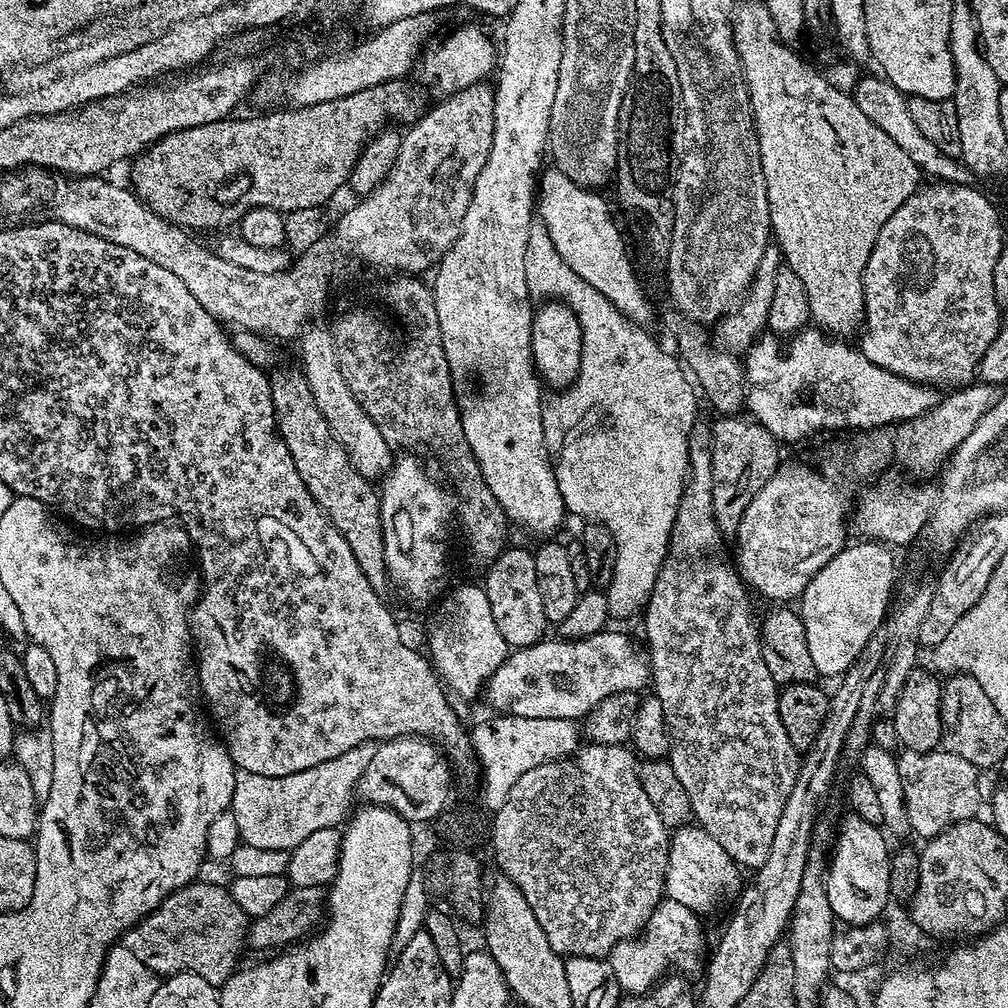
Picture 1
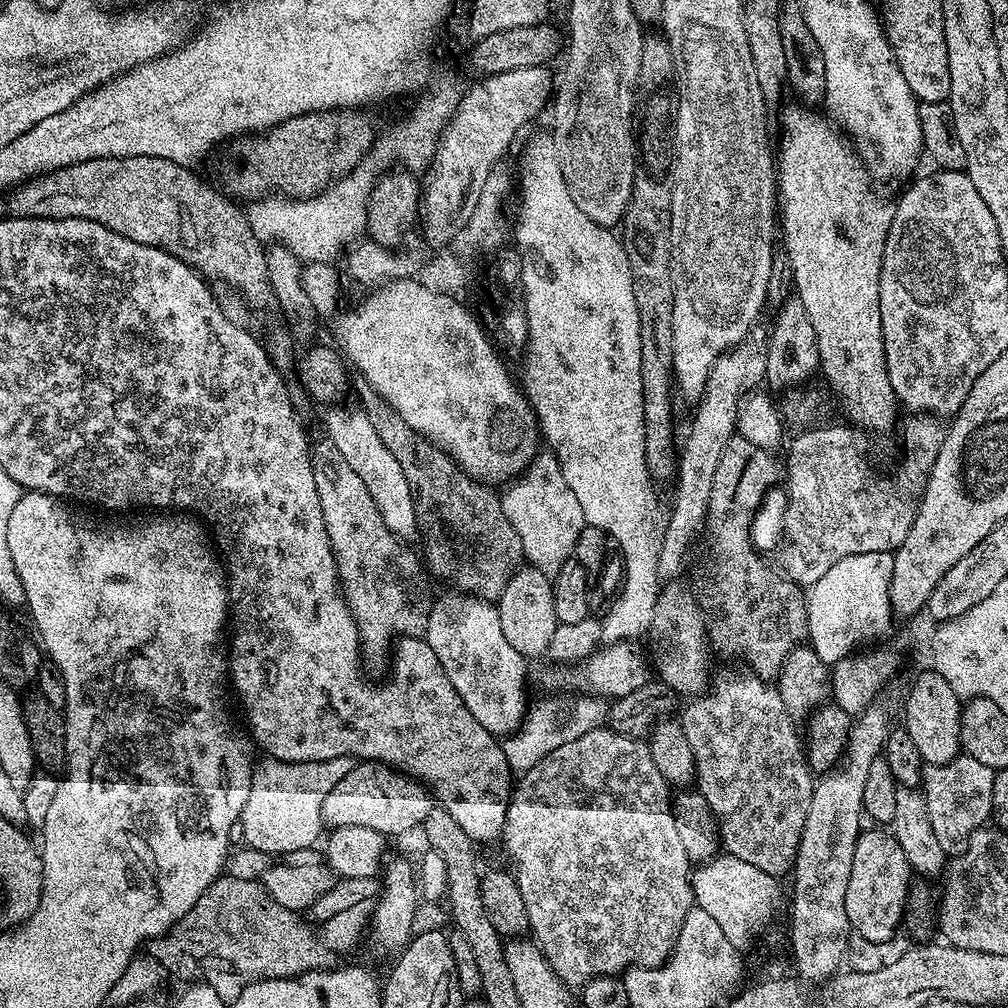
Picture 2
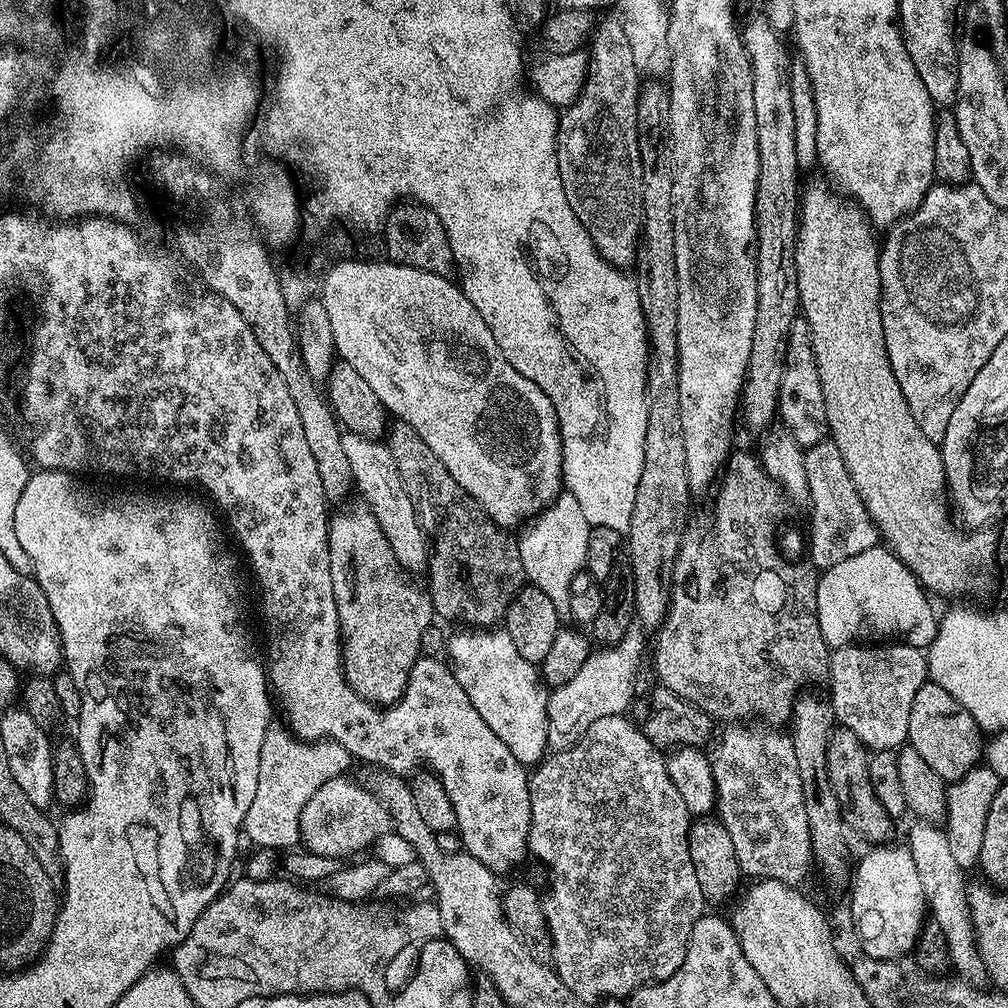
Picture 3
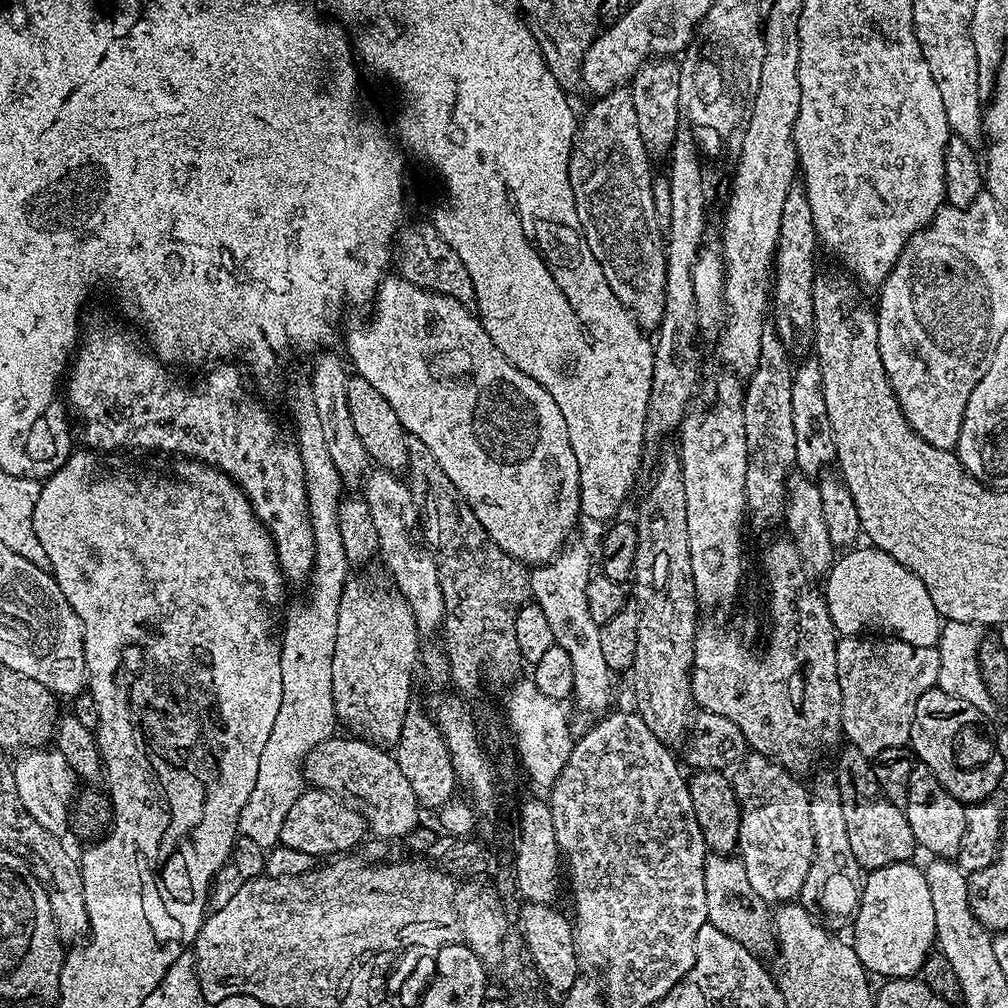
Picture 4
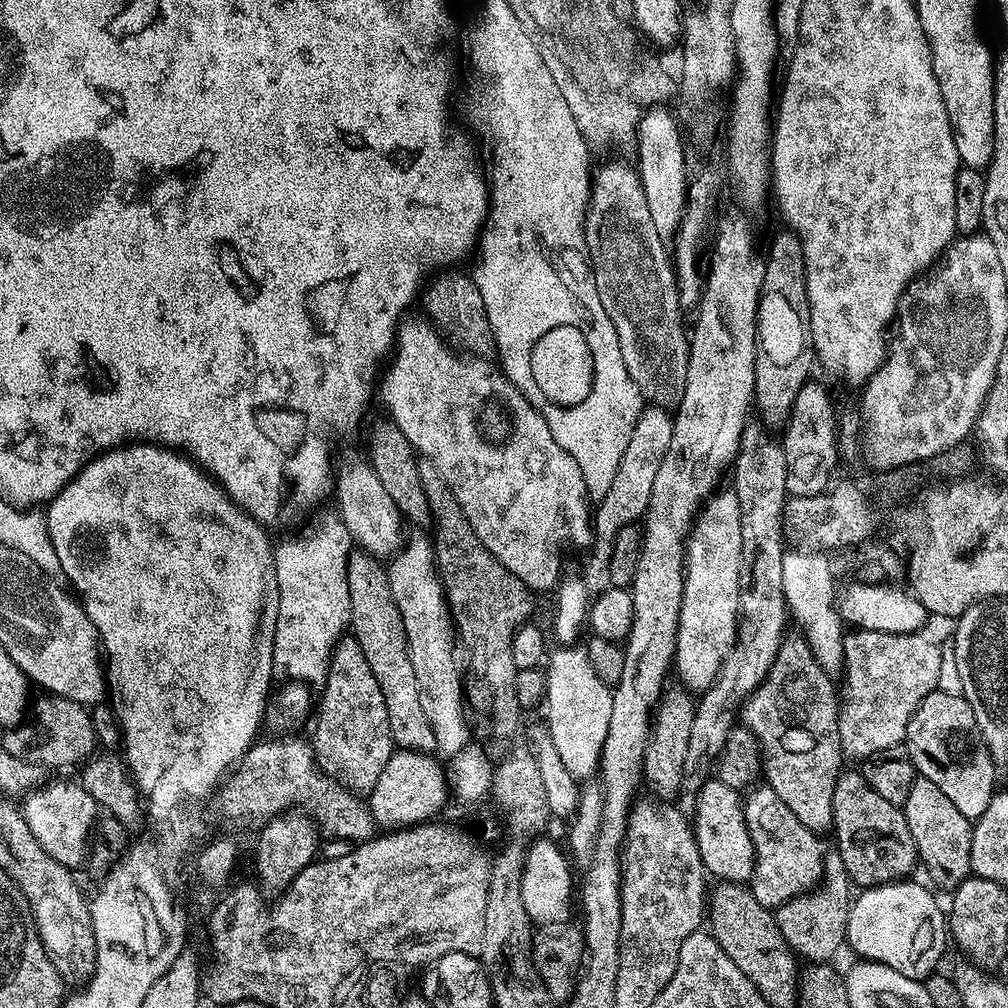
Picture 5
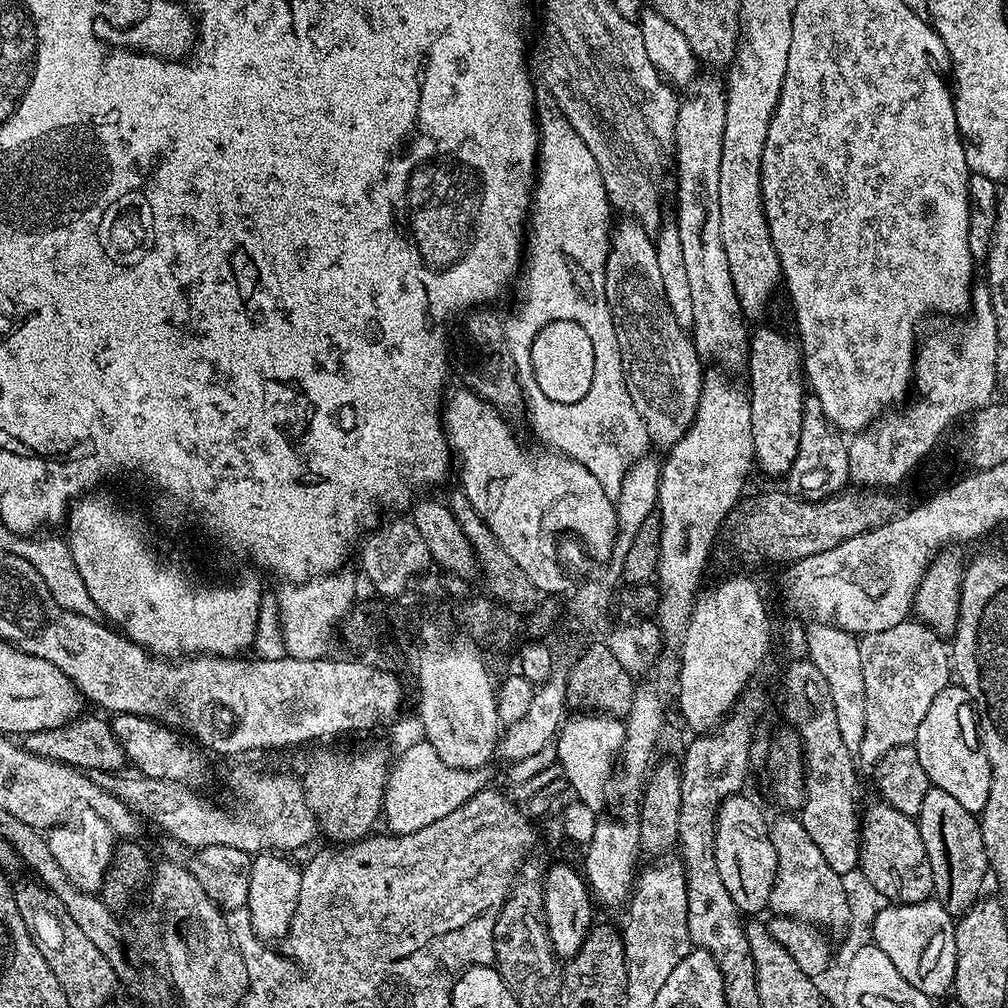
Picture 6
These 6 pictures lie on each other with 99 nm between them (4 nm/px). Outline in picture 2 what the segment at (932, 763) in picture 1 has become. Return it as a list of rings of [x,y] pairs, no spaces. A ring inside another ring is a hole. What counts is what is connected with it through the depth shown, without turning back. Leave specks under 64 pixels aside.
[[[967,754],[955,756],[949,764],[927,765],[926,772],[932,775],[932,781],[924,796],[924,806],[934,838],[938,838],[938,846],[942,846],[944,853],[955,854],[967,845],[978,829],[989,823],[996,772]]]

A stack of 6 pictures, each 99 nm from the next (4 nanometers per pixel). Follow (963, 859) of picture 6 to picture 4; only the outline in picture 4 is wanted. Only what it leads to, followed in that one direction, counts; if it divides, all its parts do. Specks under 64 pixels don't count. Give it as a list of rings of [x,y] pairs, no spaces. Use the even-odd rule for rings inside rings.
[[[917,763],[910,774],[910,786],[906,794],[904,817],[910,822],[910,830],[914,834],[917,845],[924,848],[936,858],[959,857],[962,838],[966,830],[968,817],[965,805],[954,797],[938,782],[938,778],[925,764]]]

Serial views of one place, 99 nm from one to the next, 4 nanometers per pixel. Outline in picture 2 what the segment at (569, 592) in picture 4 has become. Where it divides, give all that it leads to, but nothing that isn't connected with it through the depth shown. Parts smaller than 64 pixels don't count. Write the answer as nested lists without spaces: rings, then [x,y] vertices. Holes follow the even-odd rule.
[[[544,450],[539,456],[540,453],[529,463],[519,478],[513,479],[503,489],[505,492],[499,493],[499,497],[506,518],[510,518],[510,526],[514,526],[522,542],[524,560],[531,567],[552,574],[563,569],[566,564],[564,559],[567,556],[569,559],[575,553],[578,534],[582,534],[586,525],[582,506],[578,506],[574,490],[566,486],[560,473],[560,463],[556,461],[555,455],[551,451]]]

